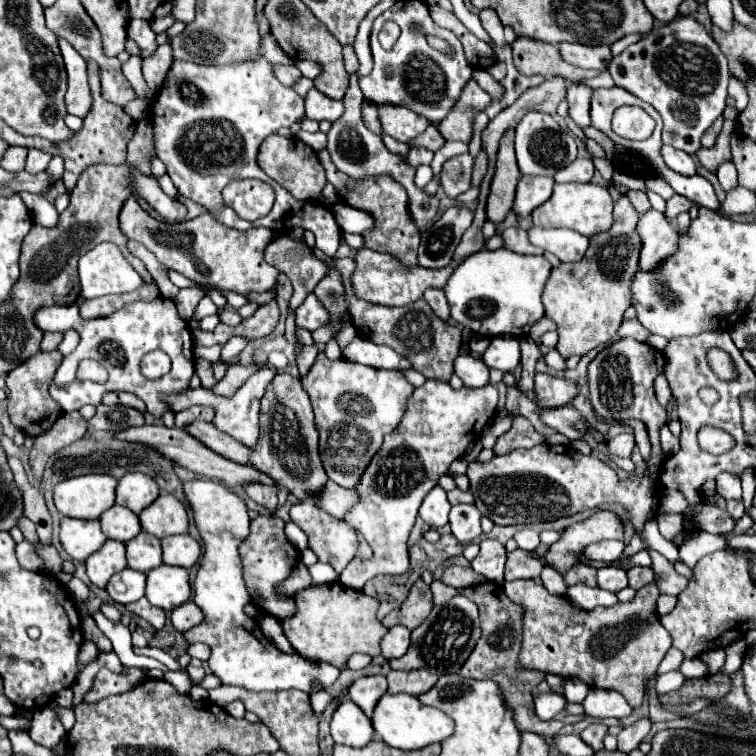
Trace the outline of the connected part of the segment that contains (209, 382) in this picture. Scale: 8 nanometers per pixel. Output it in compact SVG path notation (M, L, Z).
M197 359L197 361L195 361L195 373L199 375L203 389L209 389L209 387L213 387L213 385L217 383L215 377L213 377L213 367L211 367L211 363L207 363L205 359Z

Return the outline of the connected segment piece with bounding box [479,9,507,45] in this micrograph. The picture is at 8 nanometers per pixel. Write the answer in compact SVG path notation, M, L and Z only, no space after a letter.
M483 9L483 11L479 13L479 19L481 19L483 29L489 33L489 37L491 37L495 43L507 45L505 39L503 39L503 25L501 25L501 21L499 21L499 17L497 17L497 13L495 13L493 9Z

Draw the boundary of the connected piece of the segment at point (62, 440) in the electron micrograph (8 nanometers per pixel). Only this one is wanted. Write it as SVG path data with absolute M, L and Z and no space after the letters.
M79 411L63 413L63 415L53 423L53 427L51 427L49 431L45 431L45 433L39 435L39 437L35 437L35 443L33 443L31 453L29 453L29 465L31 465L31 469L33 469L33 475L35 475L35 477L41 477L47 459L49 459L55 451L59 451L59 449L63 449L63 447L67 447L67 445L83 439L83 435L85 435L87 431L89 431L89 425L87 425L87 421L81 417Z

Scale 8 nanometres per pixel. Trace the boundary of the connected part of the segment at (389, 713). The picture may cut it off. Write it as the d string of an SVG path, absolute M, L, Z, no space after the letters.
M385 693L379 699L379 703L375 705L371 721L375 727L377 739L381 739L387 745L401 749L401 751L415 751L415 749L423 749L433 743L441 743L447 737L451 737L455 731L455 723L449 715L445 715L443 711L439 711L435 707L427 707L427 705L419 703L417 697L411 697L407 693L397 693L397 695Z

